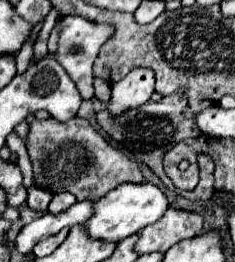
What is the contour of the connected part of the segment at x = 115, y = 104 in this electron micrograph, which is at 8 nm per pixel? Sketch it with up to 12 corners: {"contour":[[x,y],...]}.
{"contour":[[134,68],[112,86],[108,112],[120,116],[154,94],[154,74]]}

